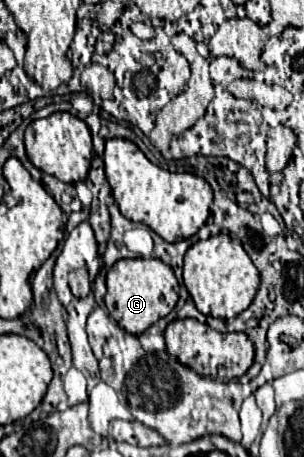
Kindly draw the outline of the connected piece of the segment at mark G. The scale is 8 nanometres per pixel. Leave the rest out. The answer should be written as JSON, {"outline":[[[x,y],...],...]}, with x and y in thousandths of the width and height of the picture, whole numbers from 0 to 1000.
{"outline":[[[391,567],[352,597],[345,667],[359,689],[431,733],[457,733],[556,689],[589,654],[589,615],[556,580],[523,567]]]}

